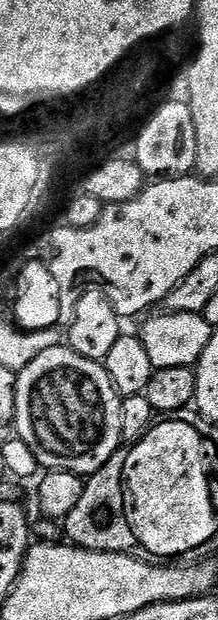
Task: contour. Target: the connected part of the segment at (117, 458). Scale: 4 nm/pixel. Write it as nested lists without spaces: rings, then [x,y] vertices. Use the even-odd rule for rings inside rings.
[[[128,448],[118,449],[103,468],[88,475],[83,496],[79,496],[79,504],[71,508],[71,512],[63,519],[63,534],[74,546],[83,550],[98,550],[112,554],[133,554],[138,549],[135,532],[131,532],[131,524],[127,524],[125,501],[121,491],[121,473],[123,464],[128,464],[133,453]]]

